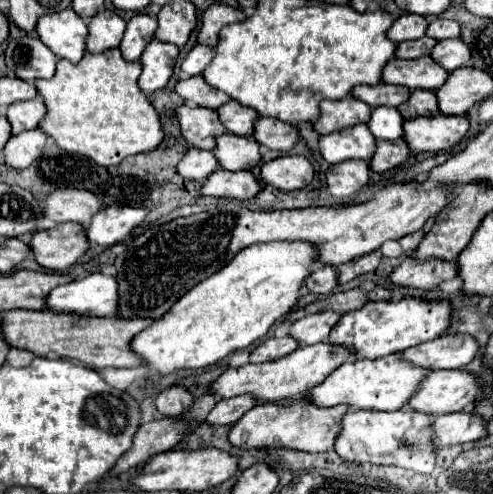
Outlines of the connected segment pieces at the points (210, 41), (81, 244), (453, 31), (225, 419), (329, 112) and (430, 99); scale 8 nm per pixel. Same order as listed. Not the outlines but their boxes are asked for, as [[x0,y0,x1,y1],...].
[[197,5,247,47],[31,223,89,271],[427,19,461,39],[205,397,257,425],[315,95,373,135],[397,89,441,119]]

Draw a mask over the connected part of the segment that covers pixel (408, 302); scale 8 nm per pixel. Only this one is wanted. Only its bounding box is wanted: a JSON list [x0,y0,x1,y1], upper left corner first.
[329,297,451,359]

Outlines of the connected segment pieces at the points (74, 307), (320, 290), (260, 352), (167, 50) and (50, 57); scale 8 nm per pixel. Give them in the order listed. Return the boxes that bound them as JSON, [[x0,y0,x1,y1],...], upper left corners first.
[[45,273,117,317],[305,265,337,295],[249,337,299,363],[139,39,179,97],[5,37,57,81]]

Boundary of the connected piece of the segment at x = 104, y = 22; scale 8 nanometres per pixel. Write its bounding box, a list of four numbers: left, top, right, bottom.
[87,9,125,53]

